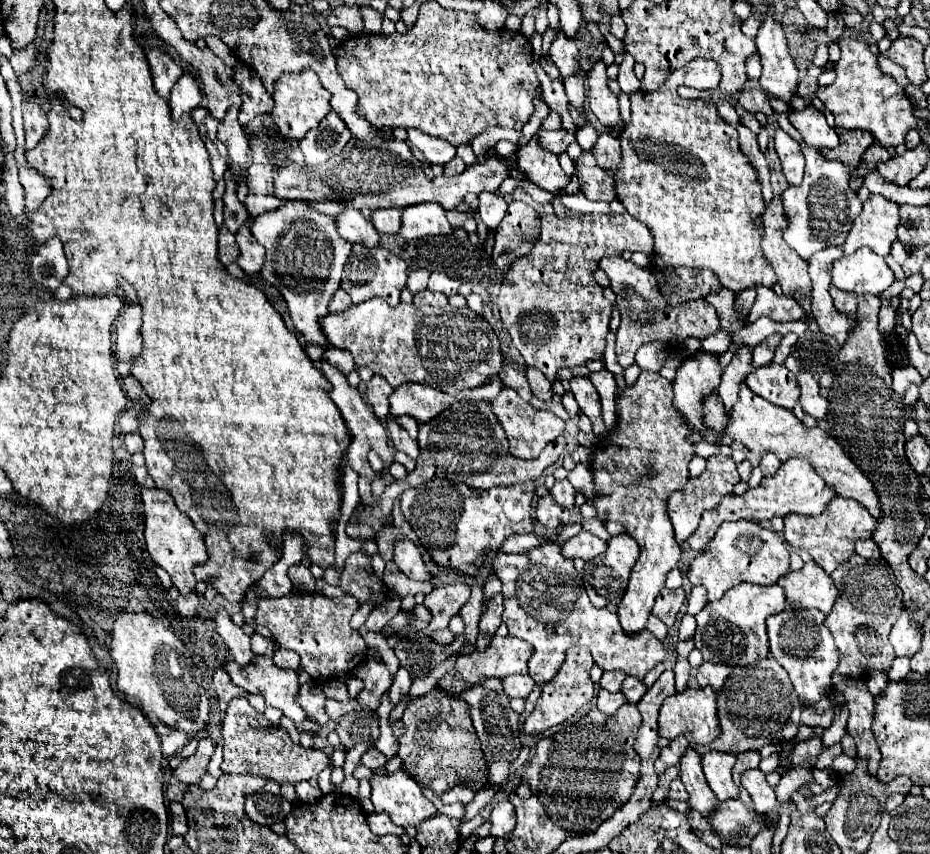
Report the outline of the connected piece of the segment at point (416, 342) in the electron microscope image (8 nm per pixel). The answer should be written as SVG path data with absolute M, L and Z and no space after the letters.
M369 299L349 307L343 313L331 313L323 317L321 327L333 347L349 351L357 367L369 367L375 375L385 377L393 387L403 383L425 383L445 393L455 393L485 385L489 379L497 377L503 367L503 353L495 329L469 307L457 309L447 305L443 309L417 309L415 305L405 303L399 307L389 307L383 299Z

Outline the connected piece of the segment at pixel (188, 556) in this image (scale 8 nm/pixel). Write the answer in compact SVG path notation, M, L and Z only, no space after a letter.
M143 487L141 499L145 505L145 545L147 545L147 551L149 551L151 559L171 575L173 585L179 589L179 593L183 597L189 597L191 593L195 593L195 585L197 585L193 569L197 565L205 565L209 561L209 553L203 543L203 537L195 529L195 525L189 521L189 517L177 509L177 505L173 503L173 497L167 491Z

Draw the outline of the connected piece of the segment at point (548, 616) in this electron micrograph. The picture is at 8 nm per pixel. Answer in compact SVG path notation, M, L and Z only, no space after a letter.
M545 543L539 547L533 547L523 553L497 553L493 559L493 569L503 585L503 623L509 627L511 637L519 637L527 641L533 647L533 655L529 657L529 675L537 685L543 685L555 677L559 667L563 665L565 651L573 645L583 645L591 651L591 657L595 665L599 665L603 671L623 671L625 675L633 675L637 679L643 679L657 663L663 661L665 649L659 639L655 639L649 631L641 631L633 637L625 635L619 619L617 619L617 605L609 605L603 609L595 609L585 593L583 579L573 567L573 559L567 559L561 555L561 549L557 545Z

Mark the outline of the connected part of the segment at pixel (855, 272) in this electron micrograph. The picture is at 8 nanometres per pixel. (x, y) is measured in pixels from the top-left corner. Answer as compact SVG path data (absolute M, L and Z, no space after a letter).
M861 247L853 255L845 255L835 261L831 275L835 287L853 291L857 295L879 295L895 281L893 271L887 267L885 259L871 253L867 247Z

